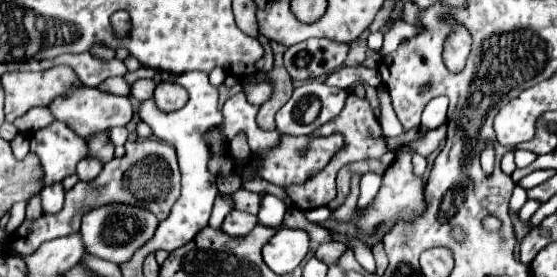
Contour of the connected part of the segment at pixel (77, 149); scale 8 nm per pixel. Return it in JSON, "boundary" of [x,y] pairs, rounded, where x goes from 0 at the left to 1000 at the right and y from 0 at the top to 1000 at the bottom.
{"boundary":[[[110,437],[70,466],[56,487],[56,545],[70,560],[77,617],[81,617],[81,668],[99,653],[113,653],[117,639],[131,632],[138,588],[160,567],[156,502],[142,495],[127,458]]]}

